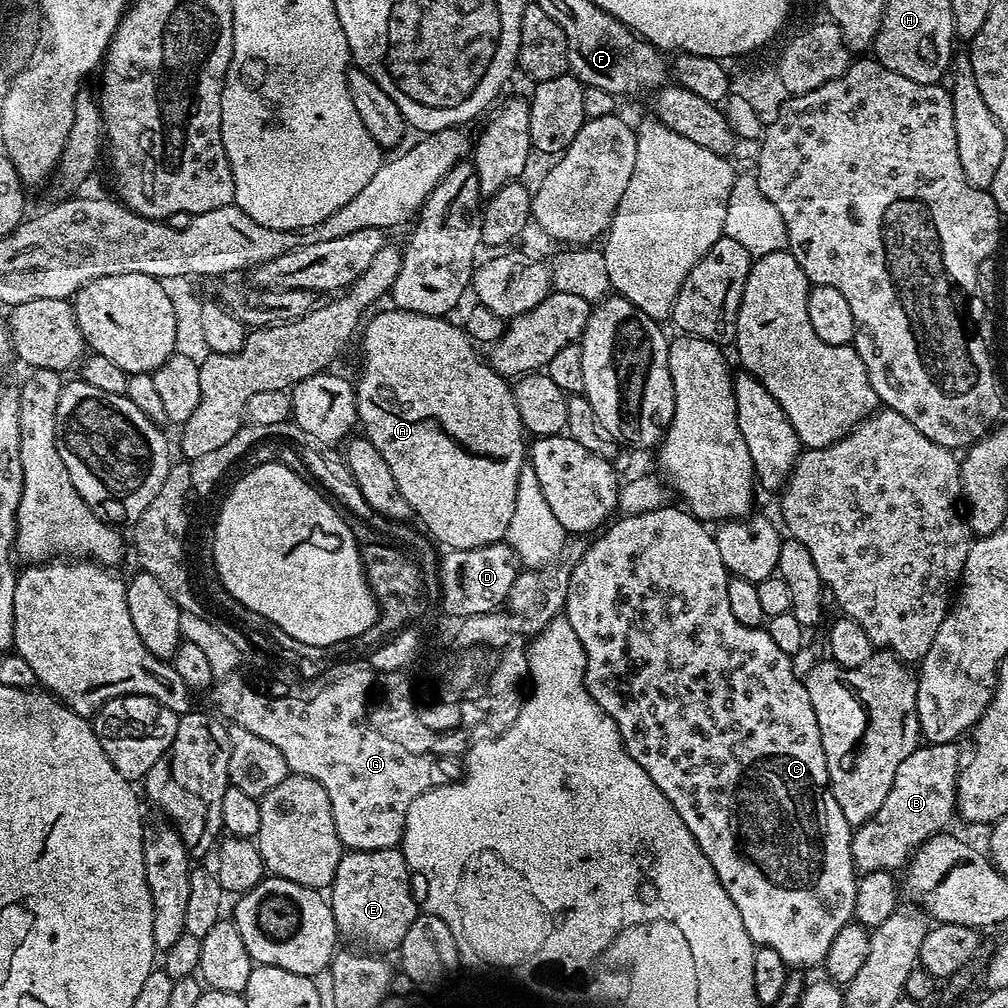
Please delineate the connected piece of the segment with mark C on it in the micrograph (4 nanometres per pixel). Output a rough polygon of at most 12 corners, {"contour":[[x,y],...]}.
{"contour":[[705,521],[568,573],[586,690],[738,906],[823,965],[854,828]]}

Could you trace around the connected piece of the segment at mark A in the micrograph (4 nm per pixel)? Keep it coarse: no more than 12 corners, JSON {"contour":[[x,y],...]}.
{"contour":[[459,323],[363,325],[356,419],[437,545],[499,544],[526,433]]}

